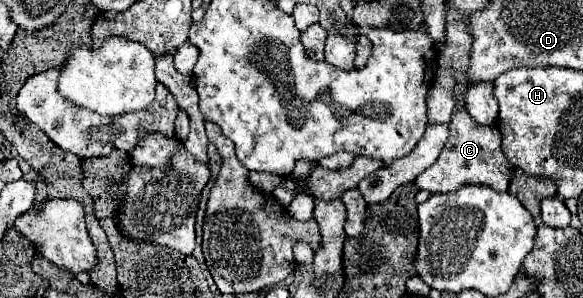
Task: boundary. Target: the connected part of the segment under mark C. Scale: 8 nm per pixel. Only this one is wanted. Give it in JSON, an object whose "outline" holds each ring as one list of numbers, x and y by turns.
{"outline":[[461,106,453,120,449,122,449,140,439,154,437,162,421,172,413,184,417,190,427,190,431,194,447,194,463,184,485,184,497,192,505,192,509,188,509,180,513,176,513,166,505,160,501,150,501,134,493,126,477,124,467,110]]}

